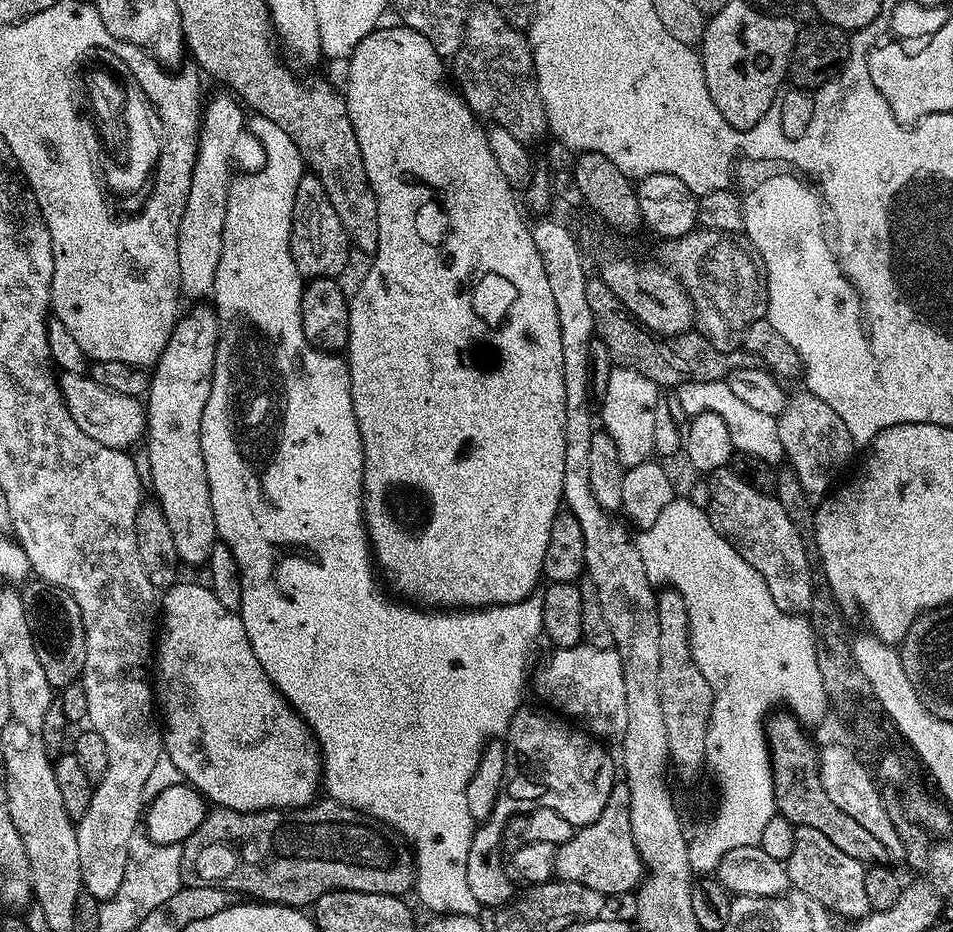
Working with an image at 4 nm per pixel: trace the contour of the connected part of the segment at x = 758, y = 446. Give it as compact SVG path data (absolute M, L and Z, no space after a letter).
M724 380L686 382L675 389L674 395L680 399L680 408L685 412L685 417L691 418L703 412L718 414L718 418L726 422L726 430L730 432L730 442L737 453L745 452L748 456L757 456L768 464L781 463L784 451L782 438L778 438L777 417L761 414L760 411L744 405Z

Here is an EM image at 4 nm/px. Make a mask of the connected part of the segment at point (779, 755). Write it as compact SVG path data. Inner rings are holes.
M786 710L773 711L764 725L764 735L768 738L768 750L772 753L772 781L777 813L785 816L797 828L813 828L818 830L818 834L826 834L826 838L830 838L830 842L834 842L834 846L838 846L842 854L850 854L850 858L860 860L866 866L879 865L883 861L880 859L885 859L886 856L882 842L878 842L878 838L874 838L870 830L858 826L858 822L854 822L850 814L842 814L842 810L838 810L838 806L834 806L834 802L826 798L826 790L822 790L822 778L818 770L819 751L817 745L812 745L811 738L804 732L807 732L805 725Z

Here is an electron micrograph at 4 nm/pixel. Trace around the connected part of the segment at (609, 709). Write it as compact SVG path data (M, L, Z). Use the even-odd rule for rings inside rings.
M615 647L556 648L540 668L536 688L561 717L571 718L601 741L623 737L626 730L626 686L622 686L622 662Z

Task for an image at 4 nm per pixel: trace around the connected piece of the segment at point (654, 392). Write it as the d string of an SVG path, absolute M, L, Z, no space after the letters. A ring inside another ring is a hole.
M613 367L608 373L602 393L604 401L598 408L598 420L603 431L614 442L618 458L625 469L638 466L653 455L654 449L654 412L655 406L662 399L661 389L650 378L638 374L629 368Z

